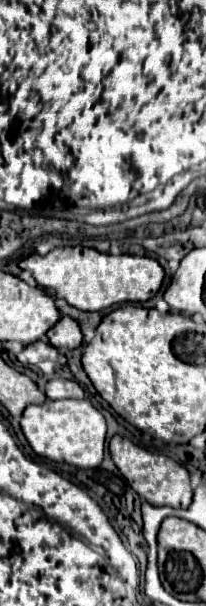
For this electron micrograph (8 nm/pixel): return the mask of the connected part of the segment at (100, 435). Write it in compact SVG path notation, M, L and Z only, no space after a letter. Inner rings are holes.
M47 399L43 405L29 405L21 417L21 429L31 449L57 463L69 463L81 469L99 467L105 449L105 417L91 405L89 399Z

